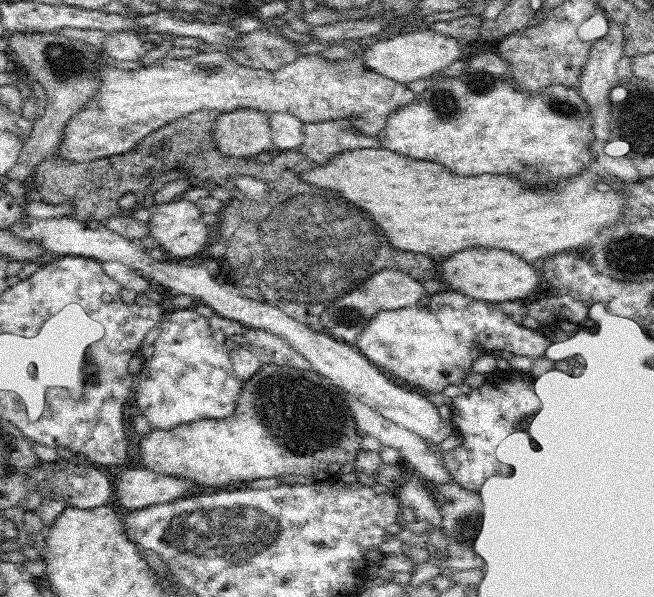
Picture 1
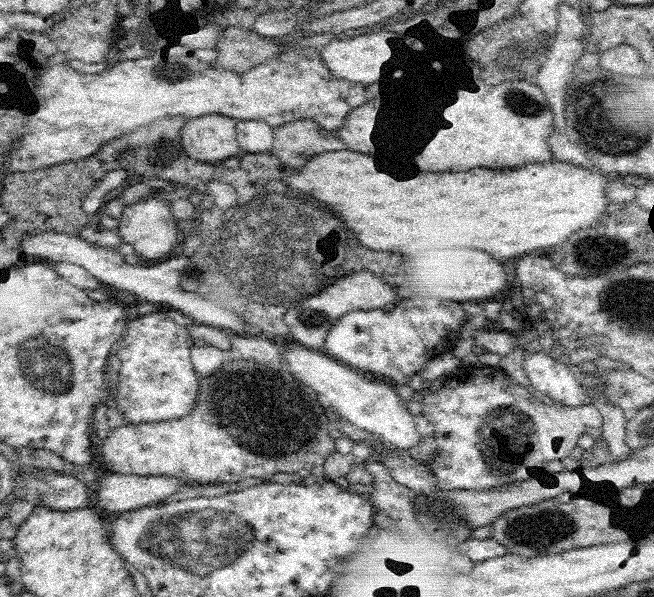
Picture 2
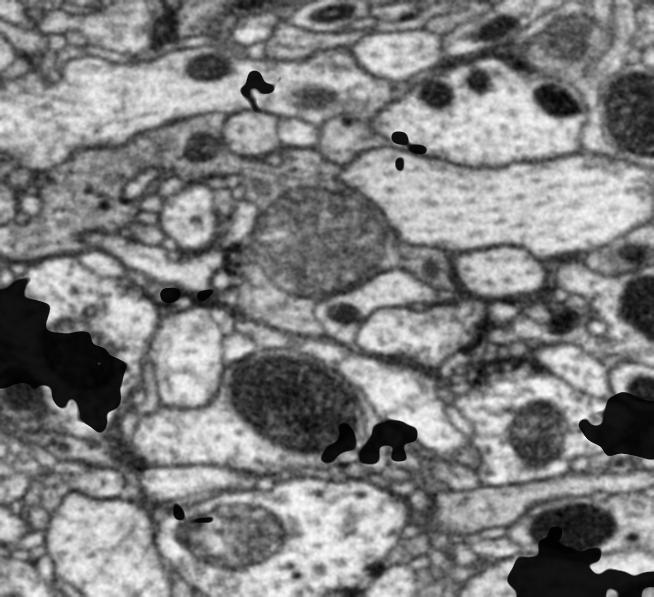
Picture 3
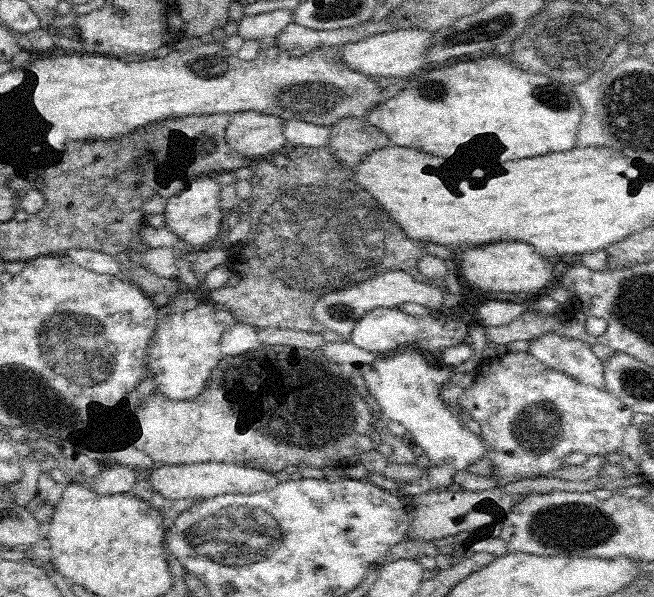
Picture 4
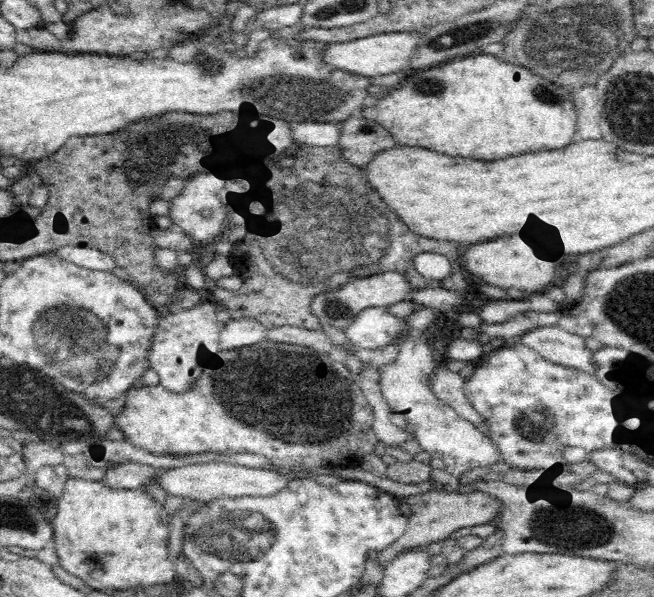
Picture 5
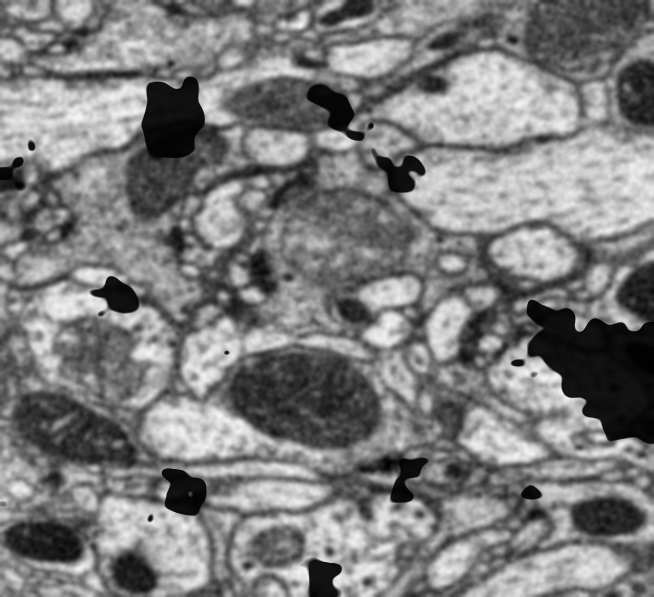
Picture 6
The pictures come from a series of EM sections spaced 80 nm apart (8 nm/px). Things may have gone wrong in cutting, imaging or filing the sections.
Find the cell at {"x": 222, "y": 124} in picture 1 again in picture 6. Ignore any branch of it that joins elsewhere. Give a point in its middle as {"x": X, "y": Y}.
{"x": 282, "y": 149}

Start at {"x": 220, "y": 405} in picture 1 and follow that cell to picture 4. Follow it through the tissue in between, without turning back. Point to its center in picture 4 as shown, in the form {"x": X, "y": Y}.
{"x": 187, "y": 345}

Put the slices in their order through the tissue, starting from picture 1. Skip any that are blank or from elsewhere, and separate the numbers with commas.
1, 2, 3, 4, 5, 6

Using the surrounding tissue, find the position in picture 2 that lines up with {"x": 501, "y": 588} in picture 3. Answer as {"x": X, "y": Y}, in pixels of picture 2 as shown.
{"x": 471, "y": 588}

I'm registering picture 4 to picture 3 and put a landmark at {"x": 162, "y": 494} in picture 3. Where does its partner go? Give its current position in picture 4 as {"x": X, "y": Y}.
{"x": 162, "y": 494}

